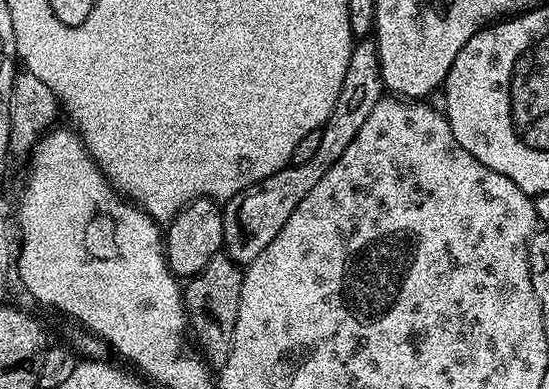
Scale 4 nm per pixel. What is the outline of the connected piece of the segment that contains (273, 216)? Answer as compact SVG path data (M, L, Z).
M375 38L359 40L352 48L350 65L346 65L346 77L342 80L338 101L334 101L334 110L319 130L318 149L311 155L310 161L306 161L306 165L289 165L278 169L278 173L270 173L270 177L242 189L242 193L230 197L223 204L223 250L232 260L241 265L252 263L254 257L258 257L258 253L262 253L262 249L266 249L266 245L278 237L290 213L298 209L298 201L302 201L302 197L306 197L306 193L310 193L310 189L322 181L326 169L330 169L330 165L334 165L342 153L346 153L350 141L354 141L358 129L362 129L366 117L370 117L374 105L378 105L384 94Z

